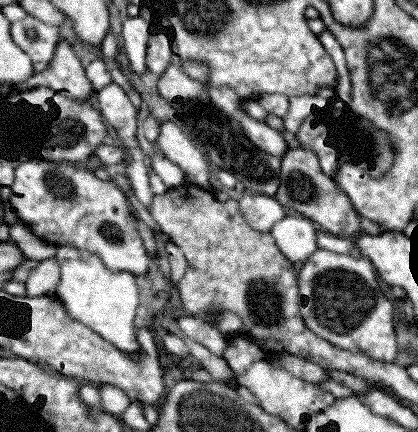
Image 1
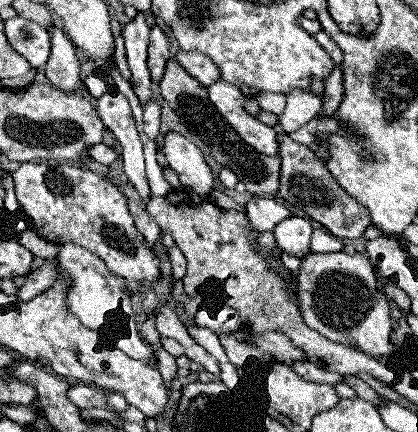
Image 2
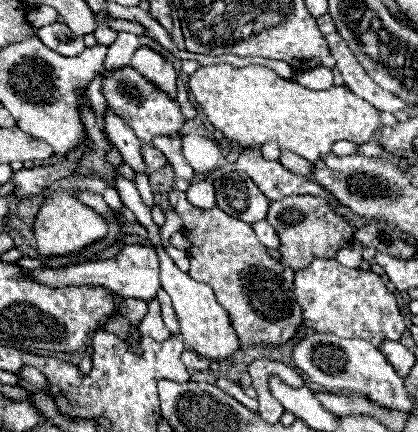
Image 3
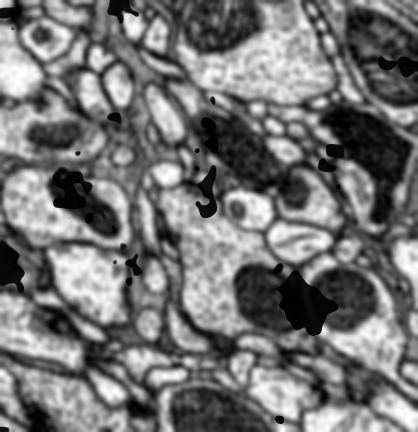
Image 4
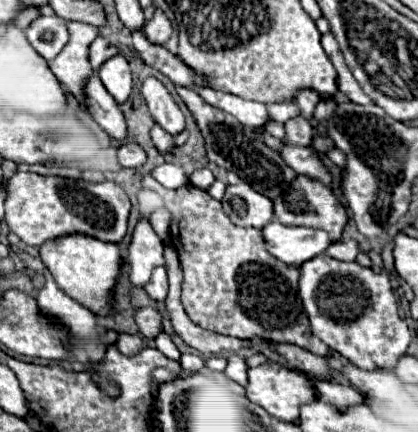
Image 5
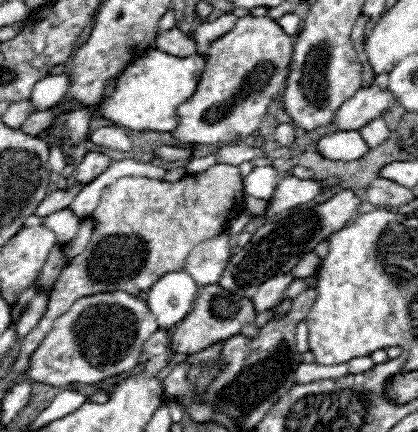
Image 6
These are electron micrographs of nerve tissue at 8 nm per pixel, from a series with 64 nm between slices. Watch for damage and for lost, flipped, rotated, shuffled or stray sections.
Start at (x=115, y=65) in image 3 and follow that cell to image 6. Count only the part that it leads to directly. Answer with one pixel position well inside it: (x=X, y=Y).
(x=347, y=145)

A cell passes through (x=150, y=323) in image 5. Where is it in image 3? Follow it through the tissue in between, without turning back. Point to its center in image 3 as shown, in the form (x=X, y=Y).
(x=134, y=310)

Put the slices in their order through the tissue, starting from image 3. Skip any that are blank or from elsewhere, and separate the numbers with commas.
3, 5, 4, 6, 1, 2

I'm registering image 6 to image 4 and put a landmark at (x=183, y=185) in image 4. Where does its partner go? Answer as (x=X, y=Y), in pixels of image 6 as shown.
(x=244, y=195)

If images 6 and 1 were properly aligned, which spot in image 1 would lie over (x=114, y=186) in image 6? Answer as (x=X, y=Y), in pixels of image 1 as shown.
(x=195, y=315)

